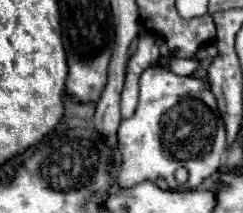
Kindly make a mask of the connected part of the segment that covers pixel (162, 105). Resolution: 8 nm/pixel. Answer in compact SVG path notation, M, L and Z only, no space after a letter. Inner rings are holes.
M159 65L147 67L139 77L139 105L135 113L129 119L121 121L119 133L119 153L121 153L121 165L117 171L117 183L121 189L135 187L137 183L143 183L145 179L155 181L157 177L165 179L169 189L173 191L189 191L197 189L207 177L219 171L221 159L227 151L225 141L225 125L217 111L215 95L209 91L209 85L195 77L179 77ZM179 167L185 167L189 171L189 179L185 183L179 183L175 179L175 171Z

